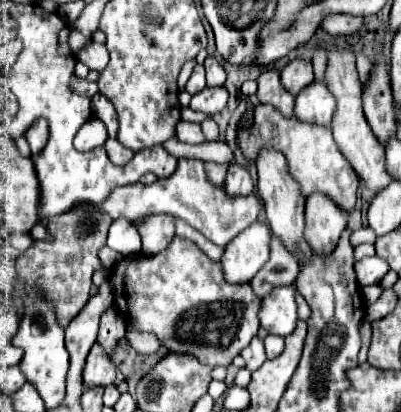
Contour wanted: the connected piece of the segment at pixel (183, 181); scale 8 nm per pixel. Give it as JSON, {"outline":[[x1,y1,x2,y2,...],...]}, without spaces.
{"outline":[[179,159,177,169,171,177,157,179,151,185,133,183,133,185,117,187,109,195,109,199,101,203,101,211,109,213,113,219,117,219,117,217,141,219,141,217,153,215,153,213,171,213,173,217,187,221,191,227,195,227,201,235,205,235,215,245,225,247,237,233,241,233,245,227,249,227,251,223,257,221,261,205,255,195,231,199,225,195,223,187,211,185,203,171,201,159]]}

